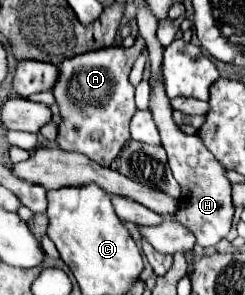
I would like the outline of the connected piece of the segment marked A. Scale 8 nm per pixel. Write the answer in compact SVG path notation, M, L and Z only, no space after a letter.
M142 35L136 37L136 43L130 49L108 47L82 53L78 57L66 59L58 67L58 79L54 85L56 105L60 107L62 123L58 127L58 145L64 151L78 151L88 155L102 167L118 157L122 147L130 141L130 119L136 113L134 87L128 81L136 57L146 49Z

